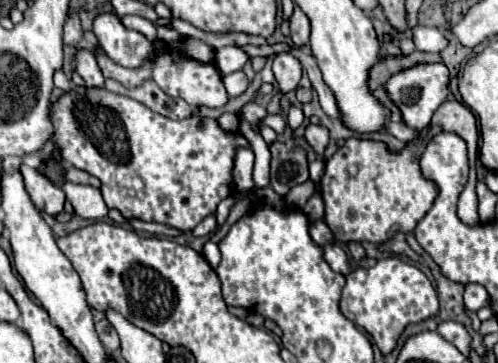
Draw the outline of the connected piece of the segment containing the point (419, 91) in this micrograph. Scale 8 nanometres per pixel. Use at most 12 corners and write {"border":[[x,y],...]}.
{"border":[[442,62],[386,80],[404,124],[420,132],[448,96]]}

